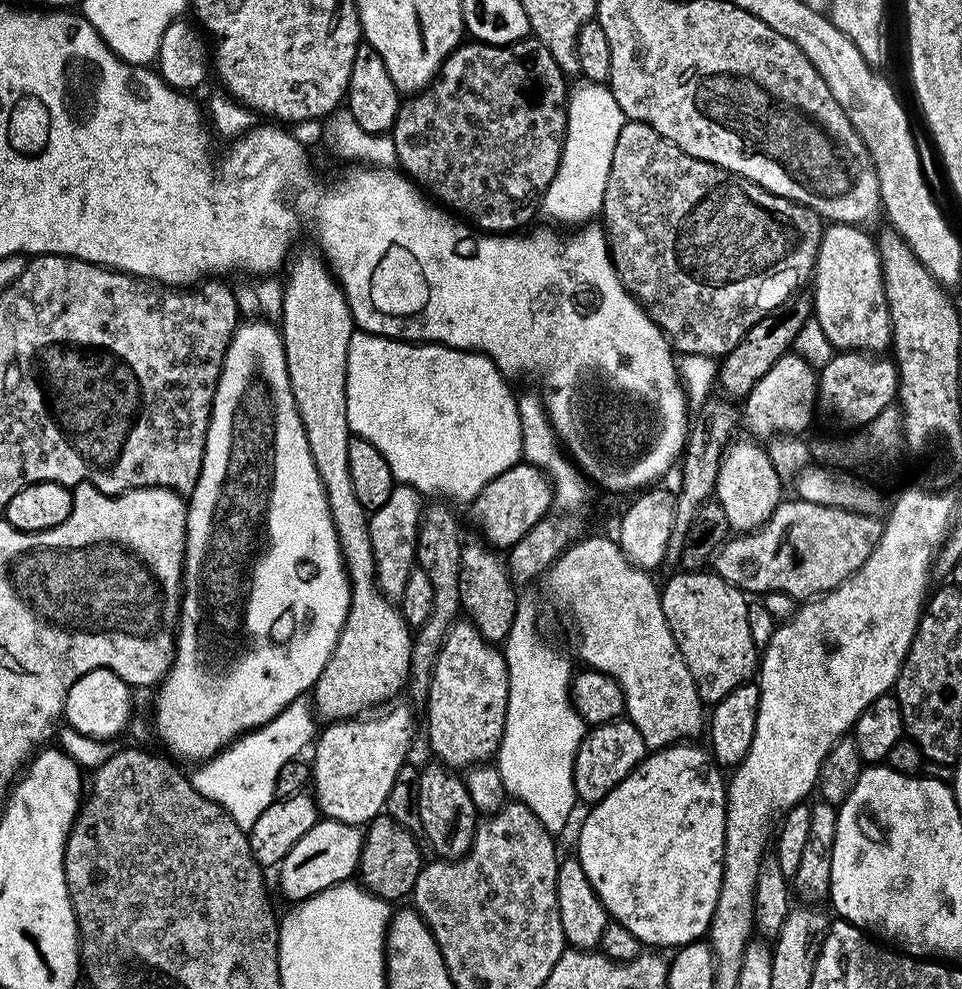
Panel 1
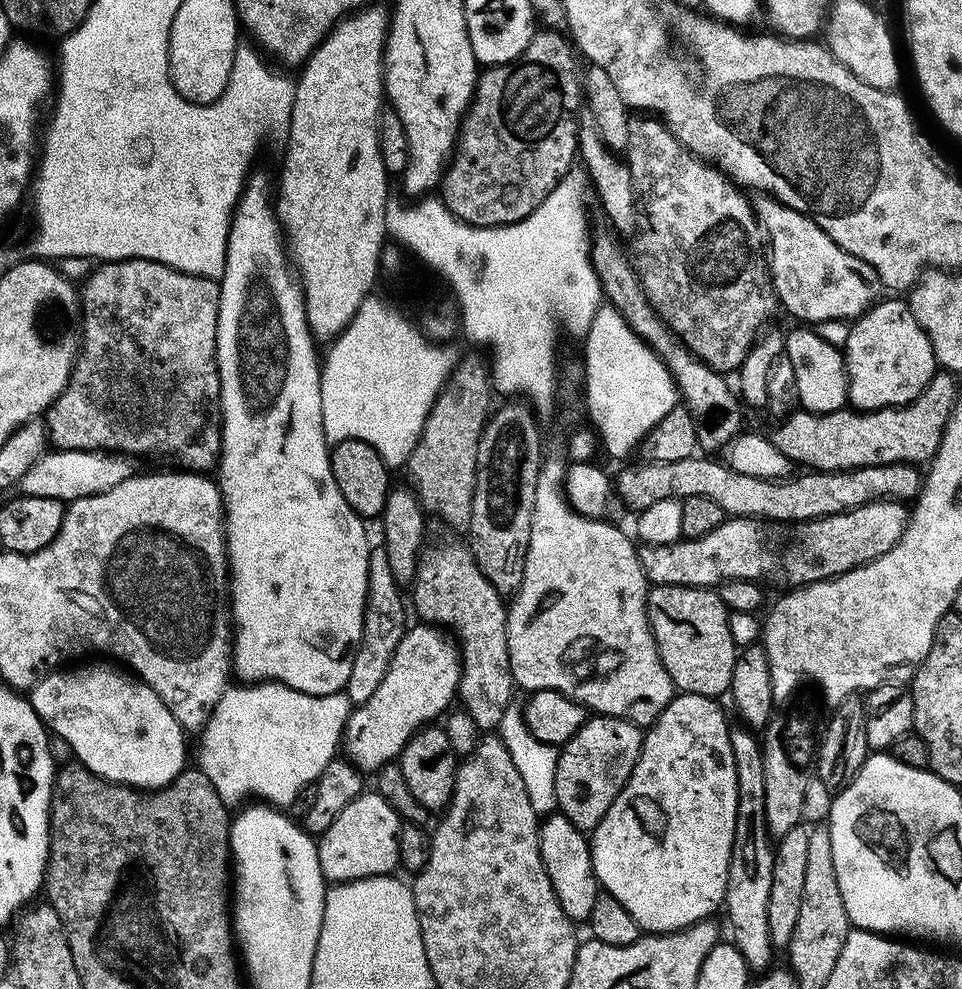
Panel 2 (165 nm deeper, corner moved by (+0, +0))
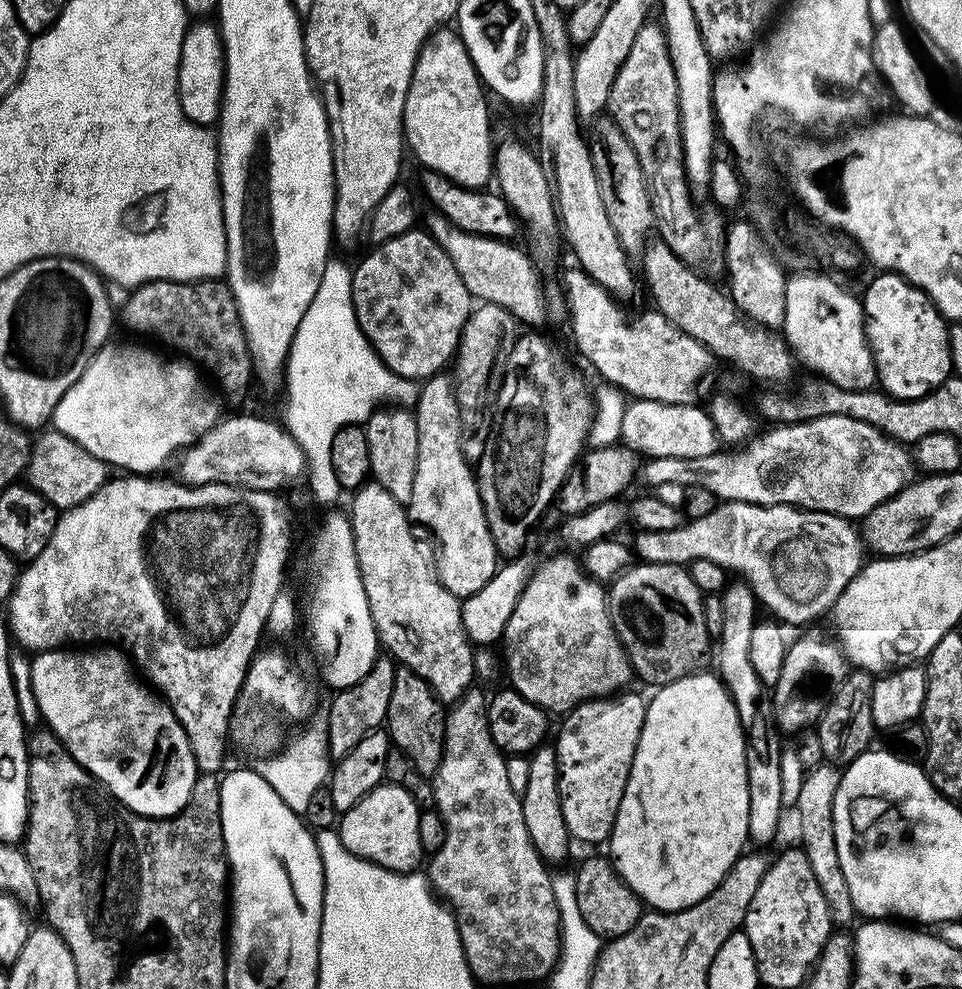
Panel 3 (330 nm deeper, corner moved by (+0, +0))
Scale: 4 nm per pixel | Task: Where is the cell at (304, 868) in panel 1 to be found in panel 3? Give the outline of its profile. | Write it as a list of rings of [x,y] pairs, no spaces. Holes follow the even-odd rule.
[[[387,782],[379,784],[362,802],[358,802],[349,812],[339,817],[338,831],[342,846],[360,860],[368,860],[379,868],[389,868],[392,872],[411,873],[420,864],[422,851],[419,840],[419,820],[422,810],[402,790]]]

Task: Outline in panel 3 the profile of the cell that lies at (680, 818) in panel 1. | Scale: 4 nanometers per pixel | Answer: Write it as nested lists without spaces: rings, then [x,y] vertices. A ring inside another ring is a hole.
[[[697,670],[691,676],[683,676],[674,682],[657,687],[656,697],[647,701],[648,709],[642,726],[642,734],[638,738],[638,746],[634,750],[634,762],[630,766],[630,778],[626,782],[626,794],[622,794],[622,806],[618,806],[618,818],[614,818],[614,830],[606,841],[612,864],[616,872],[630,886],[632,893],[640,897],[649,909],[658,912],[677,912],[683,908],[702,902],[716,889],[718,882],[732,869],[734,862],[745,851],[749,843],[748,814],[750,812],[750,794],[746,790],[746,746],[742,722],[738,722],[738,710],[724,689],[719,675],[711,671]]]

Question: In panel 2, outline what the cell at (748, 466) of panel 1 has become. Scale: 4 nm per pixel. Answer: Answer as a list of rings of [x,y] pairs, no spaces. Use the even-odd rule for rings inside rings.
[[[593,235],[590,240],[592,265],[600,279],[600,286],[604,289],[604,300],[616,308],[618,314],[629,324],[630,330],[638,335],[660,356],[675,380],[682,404],[693,414],[701,412],[698,424],[702,431],[698,440],[701,445],[721,444],[727,446],[741,435],[745,427],[744,416],[740,413],[741,405],[737,397],[728,389],[728,384],[721,373],[701,363],[690,349],[685,348],[672,332],[658,318],[656,311],[650,306],[646,294],[640,285],[640,278],[636,274],[633,263],[624,257],[622,249],[616,245],[617,237]],[[613,236],[613,237],[612,237]],[[616,239],[616,240],[615,240]],[[733,394],[733,397],[732,397]],[[736,402],[738,405],[736,405]],[[740,407],[740,408],[739,408]],[[704,427],[704,428],[703,428]],[[741,427],[741,428],[740,428]]]

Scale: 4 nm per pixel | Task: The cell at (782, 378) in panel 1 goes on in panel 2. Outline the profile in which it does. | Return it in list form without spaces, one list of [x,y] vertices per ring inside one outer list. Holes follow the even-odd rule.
[[[796,326],[792,333],[785,335],[783,355],[788,358],[788,364],[792,367],[792,380],[796,383],[796,396],[800,399],[799,407],[806,412],[836,412],[848,404],[848,375],[844,369],[844,353],[836,348],[824,336],[811,332],[811,327]]]

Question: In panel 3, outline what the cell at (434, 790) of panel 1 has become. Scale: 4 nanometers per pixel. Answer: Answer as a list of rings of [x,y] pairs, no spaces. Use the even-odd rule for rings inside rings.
[[[397,667],[390,706],[387,708],[386,731],[394,747],[410,758],[414,770],[422,776],[435,776],[442,762],[445,722],[445,707],[427,682],[408,668]]]

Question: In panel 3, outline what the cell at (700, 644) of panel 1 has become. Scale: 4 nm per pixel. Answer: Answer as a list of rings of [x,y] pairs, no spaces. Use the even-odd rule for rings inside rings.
[[[636,562],[631,566],[624,569],[615,580],[611,581],[606,588],[606,599],[608,602],[608,617],[612,623],[613,630],[616,631],[616,637],[620,639],[620,645],[624,648],[624,653],[628,655],[628,660],[632,663],[632,671],[637,677],[640,676],[646,683],[652,684],[651,686],[663,686],[674,682],[678,678],[683,676],[691,676],[693,672],[697,671],[701,667],[700,664],[704,660],[704,655],[709,655],[710,637],[706,630],[706,616],[704,614],[704,598],[705,593],[700,591],[698,585],[695,584],[695,580],[692,577],[689,569],[682,564],[654,564],[645,562]]]

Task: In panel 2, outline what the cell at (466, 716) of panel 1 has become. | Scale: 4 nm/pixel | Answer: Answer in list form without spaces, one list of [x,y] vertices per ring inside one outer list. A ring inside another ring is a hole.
[[[436,544],[425,547],[420,554],[420,564],[416,567],[416,579],[411,585],[410,593],[412,592],[412,600],[410,596],[410,604],[416,607],[416,612],[421,621],[427,625],[439,626],[441,629],[449,630],[452,628],[451,635],[458,641],[460,652],[461,676],[458,689],[458,700],[465,712],[468,712],[470,718],[476,723],[477,729],[480,730],[496,730],[500,727],[500,719],[502,714],[508,709],[509,704],[513,701],[514,696],[514,681],[512,671],[510,670],[510,654],[506,646],[506,626],[508,625],[508,609],[506,607],[505,597],[500,595],[498,590],[494,590],[494,586],[490,586],[490,582],[486,582],[486,574],[482,574],[482,570],[478,570],[476,561],[472,558],[471,547],[460,544]]]

